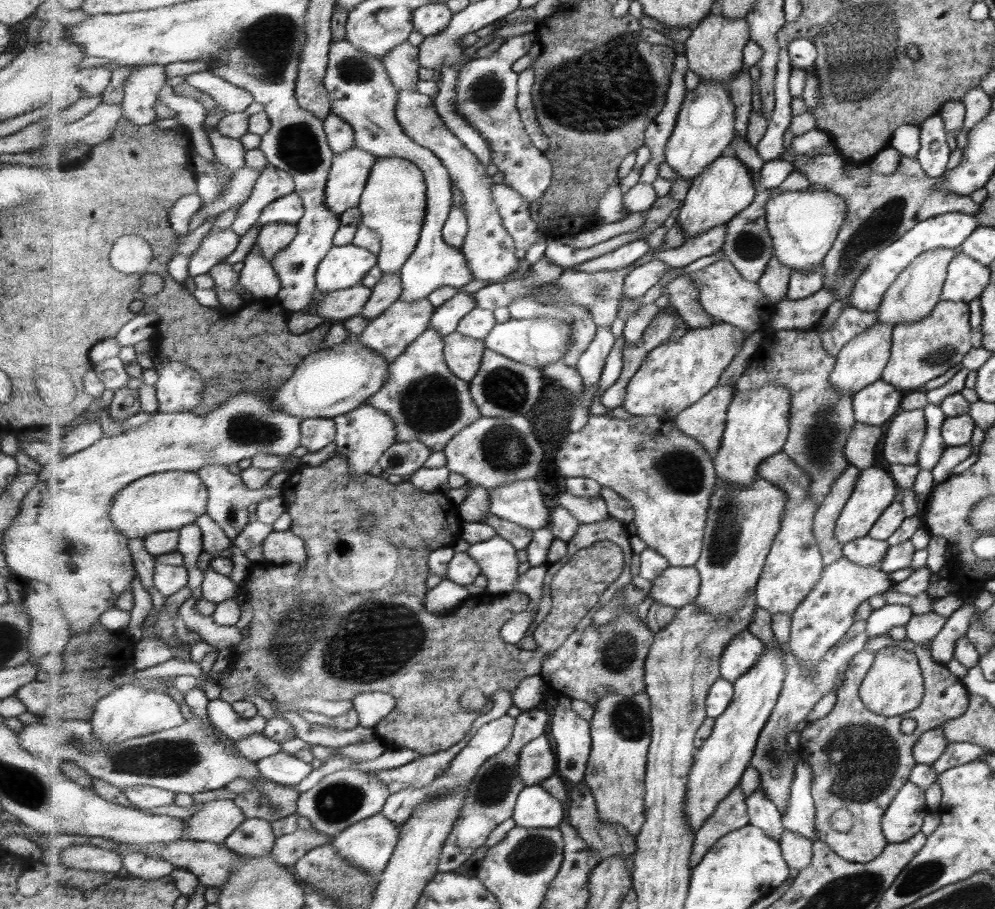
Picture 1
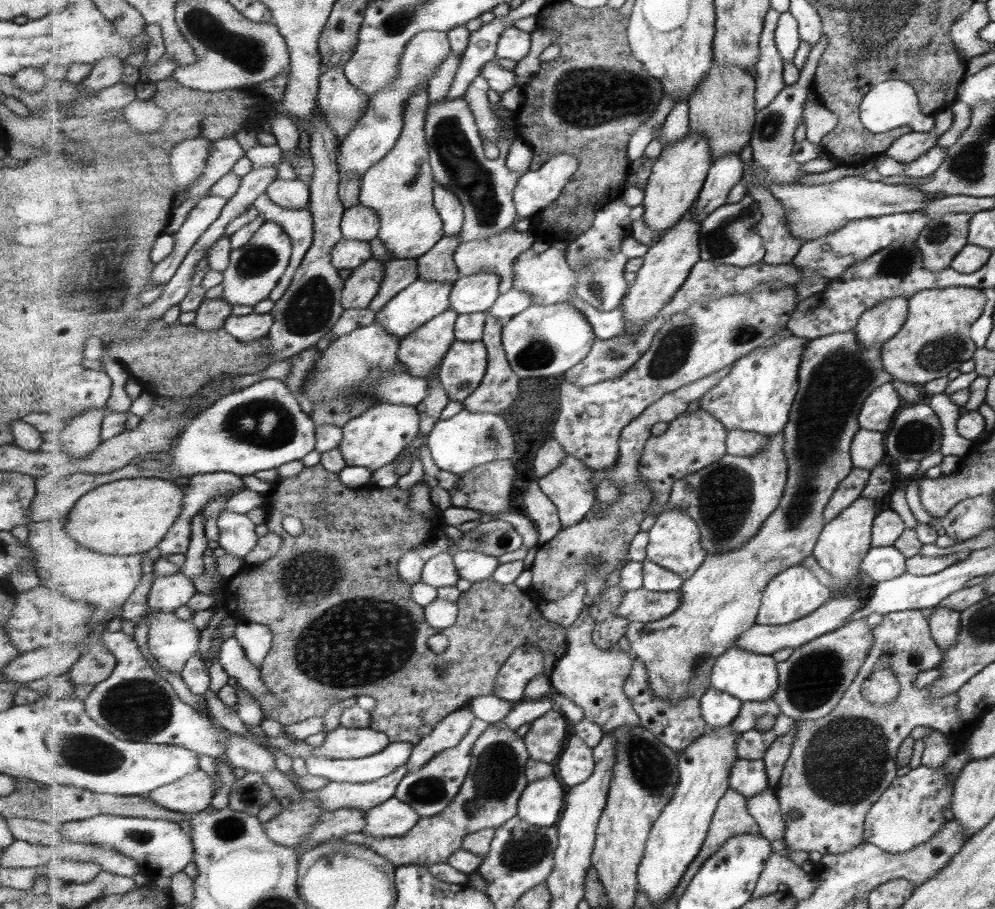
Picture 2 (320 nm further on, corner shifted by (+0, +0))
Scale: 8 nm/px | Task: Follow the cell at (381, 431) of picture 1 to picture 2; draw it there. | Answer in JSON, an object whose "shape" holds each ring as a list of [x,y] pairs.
{"shape":[[[379,402],[377,406],[370,408],[365,414],[350,420],[342,429],[343,441],[341,441],[339,450],[343,454],[347,466],[363,466],[373,473],[377,473],[379,469],[391,465],[405,451],[405,448],[417,439],[421,432],[420,412],[413,405]]]}

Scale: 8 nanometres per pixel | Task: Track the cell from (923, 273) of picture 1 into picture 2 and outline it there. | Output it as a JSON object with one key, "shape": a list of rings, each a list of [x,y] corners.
{"shape":[[[945,213],[929,219],[914,241],[924,269],[939,272],[950,266],[951,259],[966,243],[970,215]]]}

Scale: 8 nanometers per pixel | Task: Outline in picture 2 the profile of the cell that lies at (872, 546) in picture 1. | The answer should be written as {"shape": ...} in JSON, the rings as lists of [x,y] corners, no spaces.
{"shape":[[[891,546],[871,547],[861,562],[859,572],[876,583],[895,579],[905,571],[905,557]]]}

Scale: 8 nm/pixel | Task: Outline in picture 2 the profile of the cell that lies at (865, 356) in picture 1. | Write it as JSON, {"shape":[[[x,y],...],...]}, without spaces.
{"shape":[[[902,296],[880,300],[860,315],[853,332],[863,347],[883,344],[901,330],[907,314],[907,299]]]}

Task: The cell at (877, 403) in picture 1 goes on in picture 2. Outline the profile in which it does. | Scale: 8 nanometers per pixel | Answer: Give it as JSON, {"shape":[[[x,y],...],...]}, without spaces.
{"shape":[[[887,382],[870,393],[871,396],[866,396],[867,404],[862,404],[863,412],[858,412],[858,427],[882,433],[891,422],[891,412],[895,414],[895,410],[899,408],[897,391]]]}

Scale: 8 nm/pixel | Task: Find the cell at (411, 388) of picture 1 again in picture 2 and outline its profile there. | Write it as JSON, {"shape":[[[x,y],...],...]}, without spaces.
{"shape":[[[450,308],[400,340],[398,360],[408,368],[409,374],[426,383],[439,375],[442,360],[458,339],[455,327],[459,315]]]}

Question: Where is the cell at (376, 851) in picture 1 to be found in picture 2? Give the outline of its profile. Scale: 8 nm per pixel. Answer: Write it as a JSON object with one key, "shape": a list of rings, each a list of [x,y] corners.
{"shape":[[[397,797],[368,810],[364,833],[372,837],[403,836],[411,832],[419,822],[419,813],[409,804]]]}

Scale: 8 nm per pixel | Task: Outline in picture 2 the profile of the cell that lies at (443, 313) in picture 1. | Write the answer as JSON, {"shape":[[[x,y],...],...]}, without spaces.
{"shape":[[[493,271],[460,276],[452,288],[450,308],[459,314],[489,312],[501,295],[500,286],[501,275]]]}

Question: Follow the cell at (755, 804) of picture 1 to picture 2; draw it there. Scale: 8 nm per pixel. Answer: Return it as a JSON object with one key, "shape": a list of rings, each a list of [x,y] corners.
{"shape":[[[737,759],[731,767],[731,789],[738,790],[747,798],[759,794],[761,791],[771,789],[764,759]]]}

